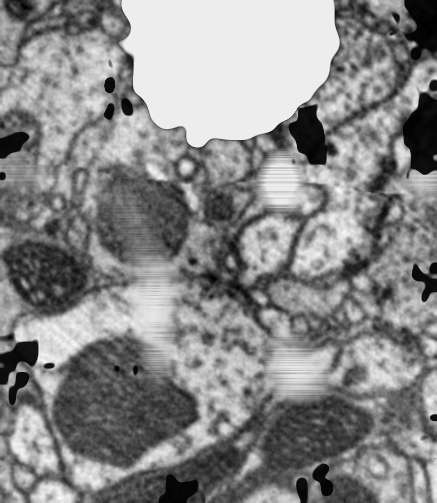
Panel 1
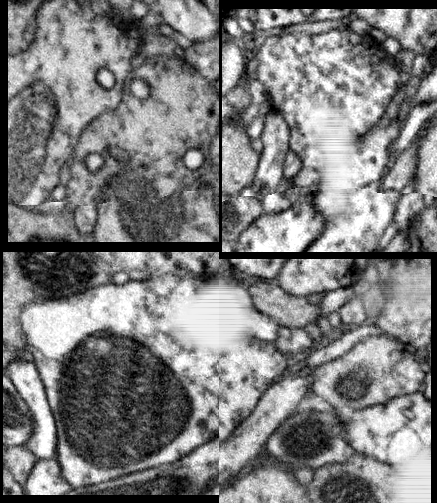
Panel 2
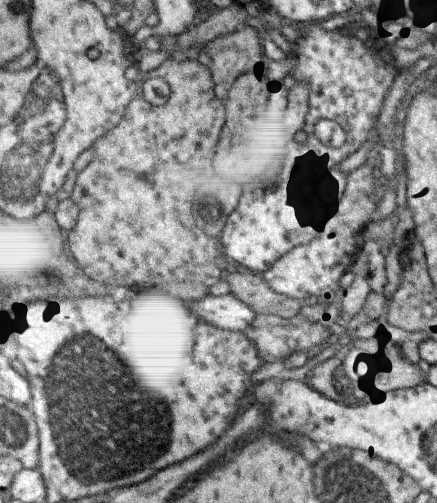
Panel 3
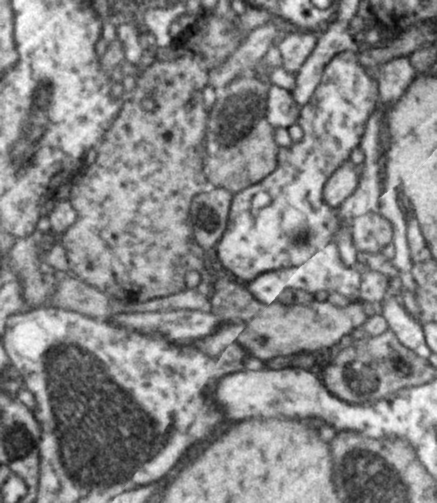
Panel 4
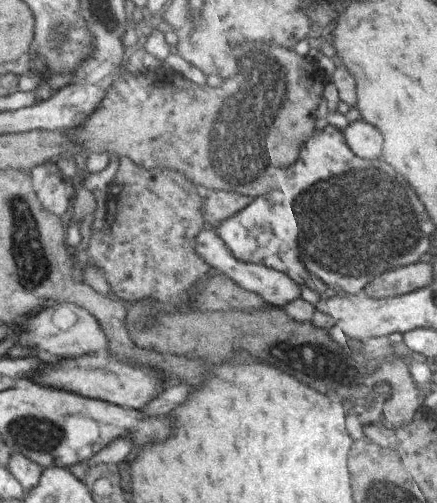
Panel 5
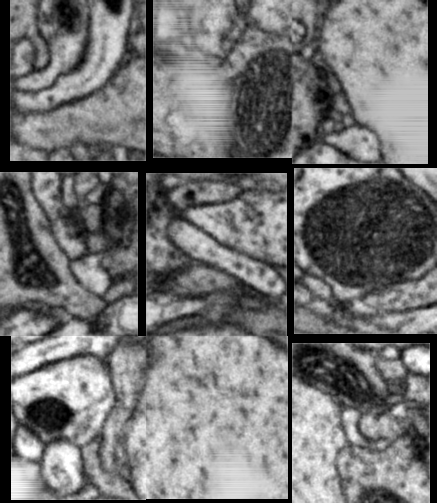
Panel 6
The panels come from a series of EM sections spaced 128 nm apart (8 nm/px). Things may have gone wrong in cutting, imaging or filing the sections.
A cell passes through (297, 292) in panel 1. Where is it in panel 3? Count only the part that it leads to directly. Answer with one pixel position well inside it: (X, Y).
(250, 288)

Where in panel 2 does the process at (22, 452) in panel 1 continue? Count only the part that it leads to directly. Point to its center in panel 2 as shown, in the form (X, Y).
(24, 375)

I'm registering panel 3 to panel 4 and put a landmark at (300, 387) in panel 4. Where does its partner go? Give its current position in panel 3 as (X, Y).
(292, 397)

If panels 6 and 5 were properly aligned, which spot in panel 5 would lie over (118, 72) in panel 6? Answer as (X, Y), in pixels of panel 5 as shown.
(114, 91)

